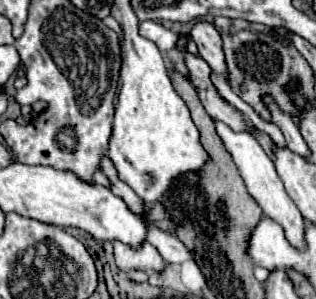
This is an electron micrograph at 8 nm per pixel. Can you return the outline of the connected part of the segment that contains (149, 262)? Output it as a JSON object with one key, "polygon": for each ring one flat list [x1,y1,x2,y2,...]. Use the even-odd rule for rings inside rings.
{"polygon":[[116,240,114,242,114,258,116,258,116,266,124,272,154,270,154,272,160,274,166,268,166,262,162,260,160,252,152,244,144,244,142,250,132,250,130,246]]}

